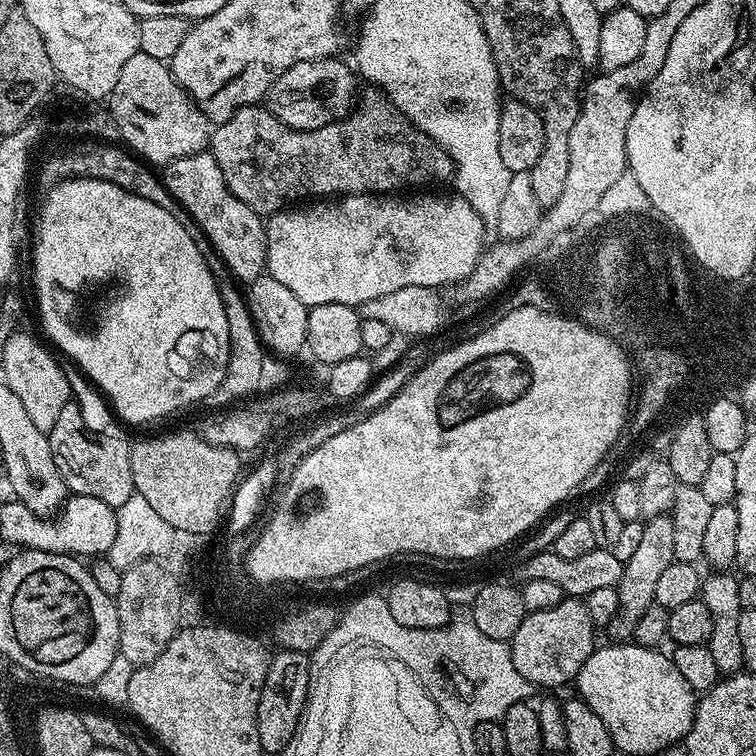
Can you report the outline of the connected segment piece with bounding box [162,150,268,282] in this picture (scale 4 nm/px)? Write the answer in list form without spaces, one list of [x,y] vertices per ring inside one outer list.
[[[210,150],[190,154],[186,158],[171,160],[162,168],[162,179],[166,190],[180,204],[185,213],[192,215],[191,223],[200,227],[199,231],[207,238],[211,251],[223,258],[224,267],[240,282],[251,282],[265,275],[268,266],[268,233],[261,213],[250,210],[246,202],[234,198],[230,186],[226,186],[226,178],[222,178],[222,169]]]

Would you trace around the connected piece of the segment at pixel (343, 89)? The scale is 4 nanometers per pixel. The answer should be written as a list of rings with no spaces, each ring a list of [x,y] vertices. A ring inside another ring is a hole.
[[[336,56],[321,60],[303,60],[276,79],[266,97],[266,107],[286,126],[294,130],[318,130],[330,122],[346,118],[358,100],[357,73],[351,63],[343,64]]]

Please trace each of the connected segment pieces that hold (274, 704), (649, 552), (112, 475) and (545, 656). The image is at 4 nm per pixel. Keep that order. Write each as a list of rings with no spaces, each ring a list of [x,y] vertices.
[[[277,651],[268,661],[266,682],[258,702],[258,742],[266,754],[275,754],[288,745],[298,730],[303,710],[307,706],[307,692],[310,686],[309,657],[303,652]]]
[[[671,515],[654,516],[645,523],[642,539],[635,554],[624,561],[622,578],[616,585],[618,590],[618,614],[610,618],[607,635],[616,642],[628,642],[633,639],[638,620],[645,614],[646,608],[656,603],[654,589],[658,586],[660,575],[675,562],[674,558],[674,522]]]
[[[75,402],[62,406],[58,419],[54,421],[54,430],[47,433],[54,466],[58,466],[58,474],[62,474],[71,495],[98,498],[106,502],[106,506],[119,509],[135,493],[129,441],[119,440],[115,434],[95,433],[87,429]]]
[[[565,598],[558,606],[550,606],[550,610],[538,610],[527,613],[518,626],[514,638],[510,642],[514,666],[526,682],[537,689],[556,690],[563,684],[571,685],[576,675],[582,670],[586,658],[597,647],[597,629],[590,622],[590,614],[586,610],[583,599]]]

